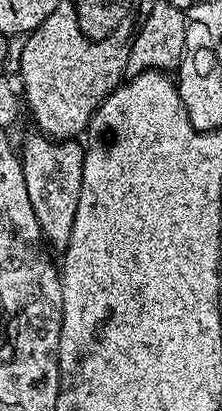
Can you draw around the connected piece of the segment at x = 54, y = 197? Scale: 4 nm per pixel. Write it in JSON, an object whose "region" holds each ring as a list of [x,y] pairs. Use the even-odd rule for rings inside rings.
{"region":[[[32,132],[24,142],[24,150],[22,146],[20,163],[26,176],[26,192],[30,196],[34,216],[38,216],[41,236],[53,251],[67,250],[70,232],[74,232],[74,212],[78,212],[78,196],[82,192],[84,146],[76,140],[57,140],[46,134]]]}

